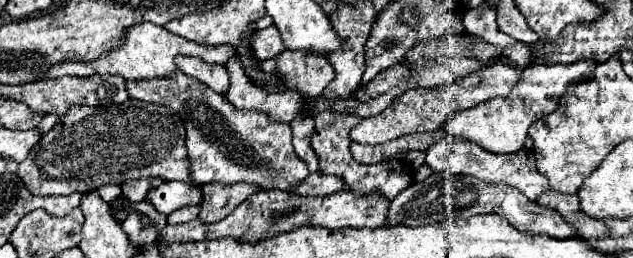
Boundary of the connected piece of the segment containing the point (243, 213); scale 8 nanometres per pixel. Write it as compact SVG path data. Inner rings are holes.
M278 190L278 194L266 194L264 192L254 192L246 202L234 208L232 214L228 214L224 220L214 222L206 226L202 220L192 220L186 224L176 224L176 226L164 226L158 242L192 242L192 240L218 240L226 236L236 236L244 238L248 242L260 242L262 238L270 238L282 232L290 232L298 226L326 226L332 230L338 228L380 228L386 224L388 218L388 198L362 198L358 194L350 194L350 190L342 190L330 196L318 196L318 198L302 198L298 194L284 194Z

